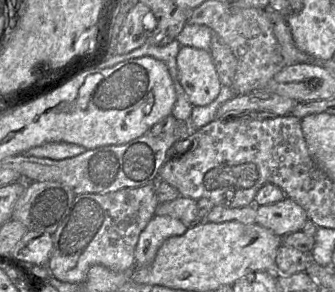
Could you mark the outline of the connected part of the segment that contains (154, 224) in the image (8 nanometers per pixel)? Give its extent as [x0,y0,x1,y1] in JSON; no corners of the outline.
[135,215,188,266]

